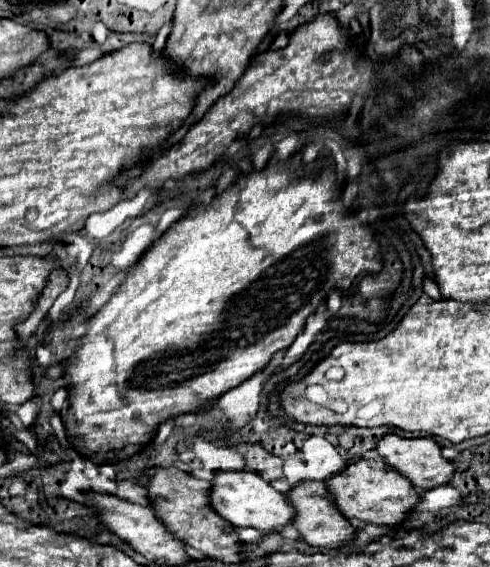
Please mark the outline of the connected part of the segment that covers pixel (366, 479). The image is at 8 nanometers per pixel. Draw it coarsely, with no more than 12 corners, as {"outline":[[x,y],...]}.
{"outline":[[359,459],[327,479],[347,519],[399,529],[419,491],[391,465]]}

